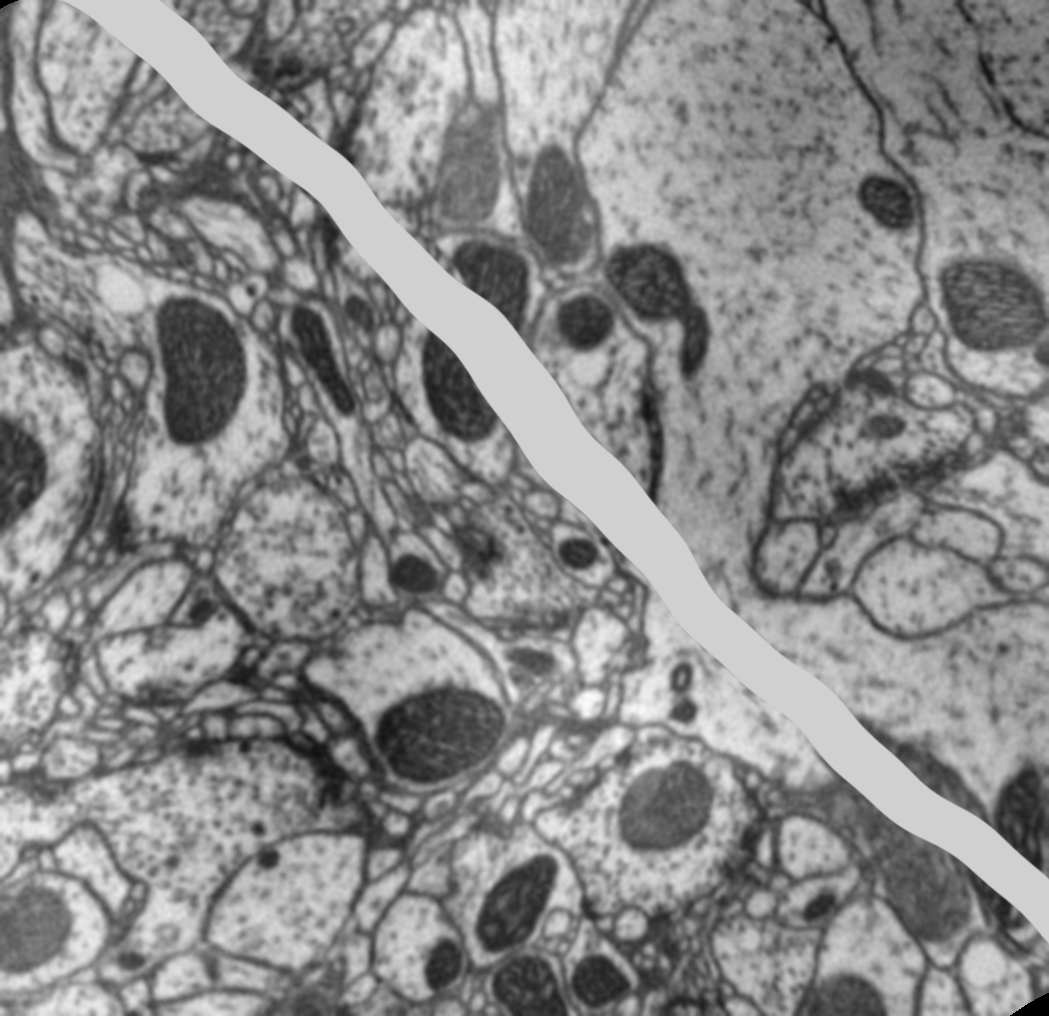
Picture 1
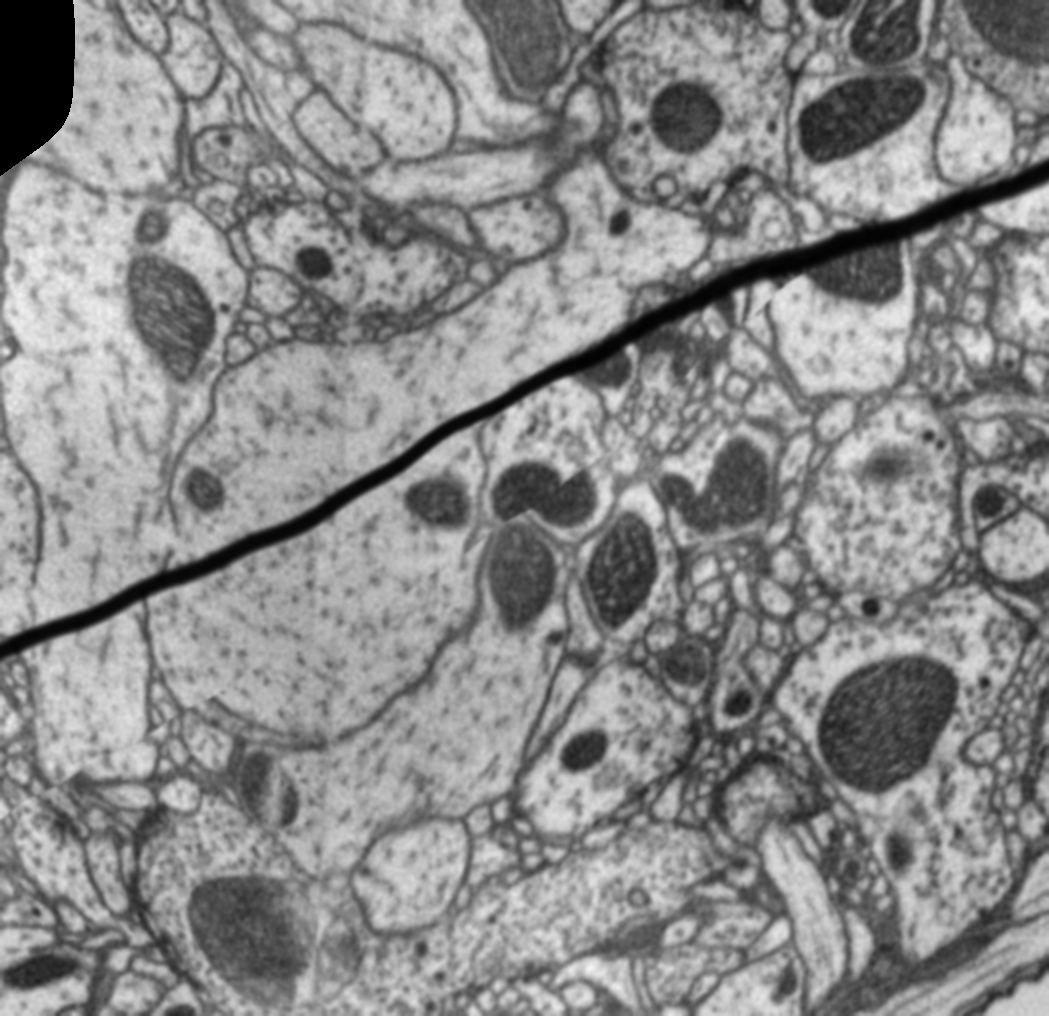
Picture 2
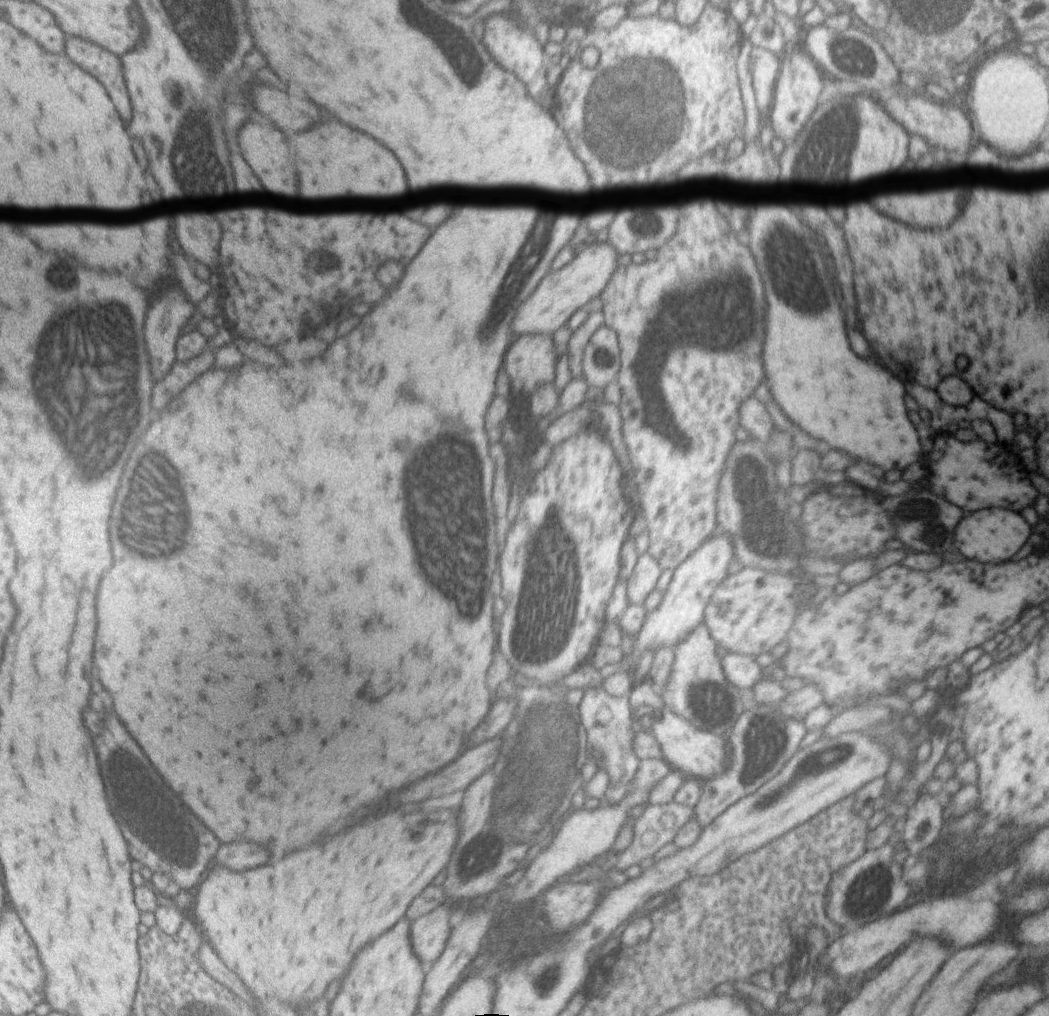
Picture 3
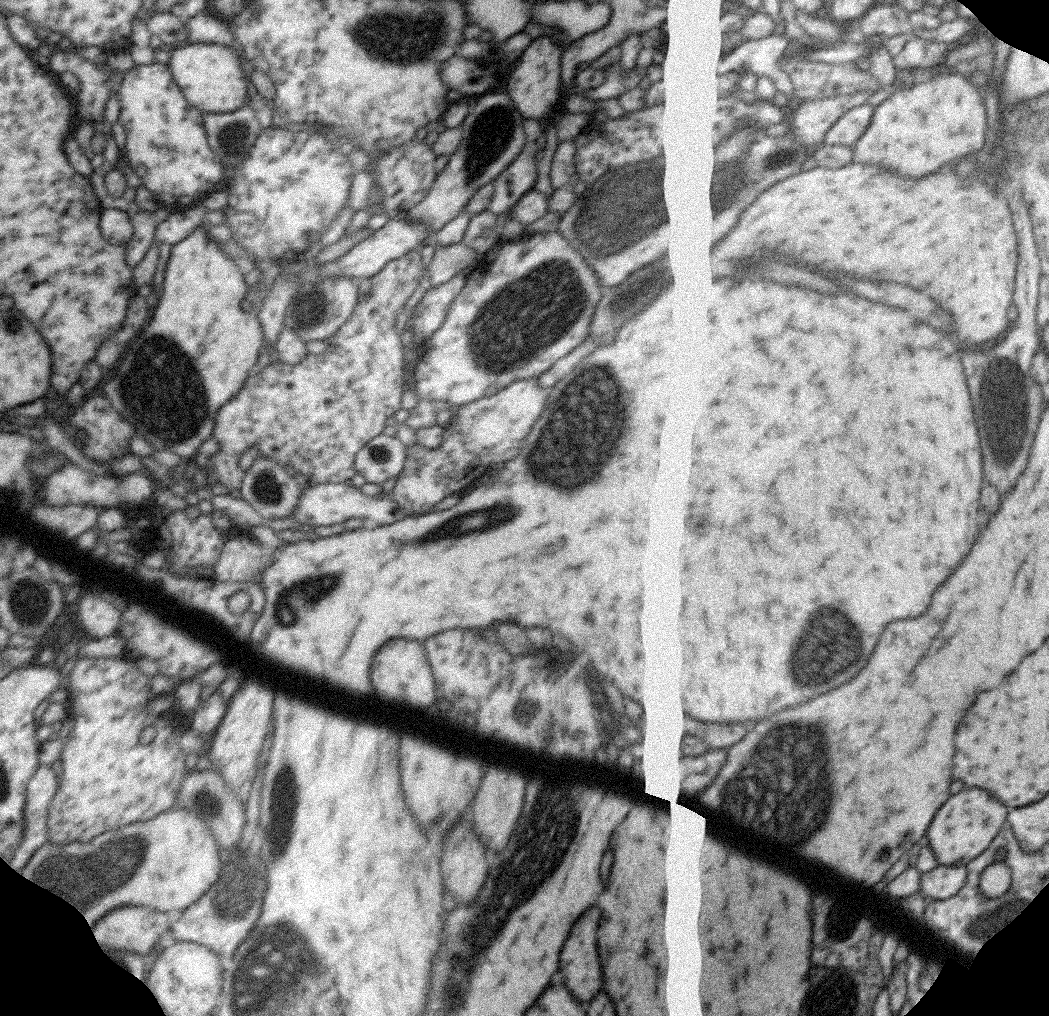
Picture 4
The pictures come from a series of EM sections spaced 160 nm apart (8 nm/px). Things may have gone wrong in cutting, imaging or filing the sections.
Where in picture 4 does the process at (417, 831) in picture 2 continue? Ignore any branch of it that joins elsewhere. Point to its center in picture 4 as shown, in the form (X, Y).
(913, 130)

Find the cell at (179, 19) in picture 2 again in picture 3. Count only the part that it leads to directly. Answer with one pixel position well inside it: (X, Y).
(105, 67)

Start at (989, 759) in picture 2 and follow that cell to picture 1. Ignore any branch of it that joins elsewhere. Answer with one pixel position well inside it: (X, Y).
(133, 366)

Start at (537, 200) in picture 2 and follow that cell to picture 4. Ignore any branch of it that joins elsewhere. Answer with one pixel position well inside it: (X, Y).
(400, 671)

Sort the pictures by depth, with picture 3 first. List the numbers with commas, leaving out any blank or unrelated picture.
3, 4, 1, 2

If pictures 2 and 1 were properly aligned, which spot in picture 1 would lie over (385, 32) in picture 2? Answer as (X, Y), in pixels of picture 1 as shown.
(969, 640)

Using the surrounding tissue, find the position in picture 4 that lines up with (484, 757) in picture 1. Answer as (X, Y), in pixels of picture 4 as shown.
(159, 448)

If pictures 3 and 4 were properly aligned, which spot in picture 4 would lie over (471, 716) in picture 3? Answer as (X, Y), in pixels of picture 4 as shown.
(663, 274)

